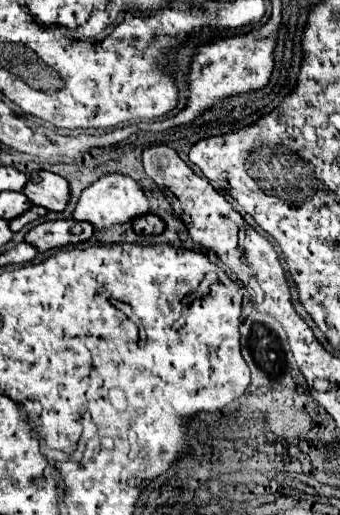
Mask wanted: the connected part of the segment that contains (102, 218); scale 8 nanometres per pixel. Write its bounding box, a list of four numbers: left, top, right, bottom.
[73,172,149,230]

